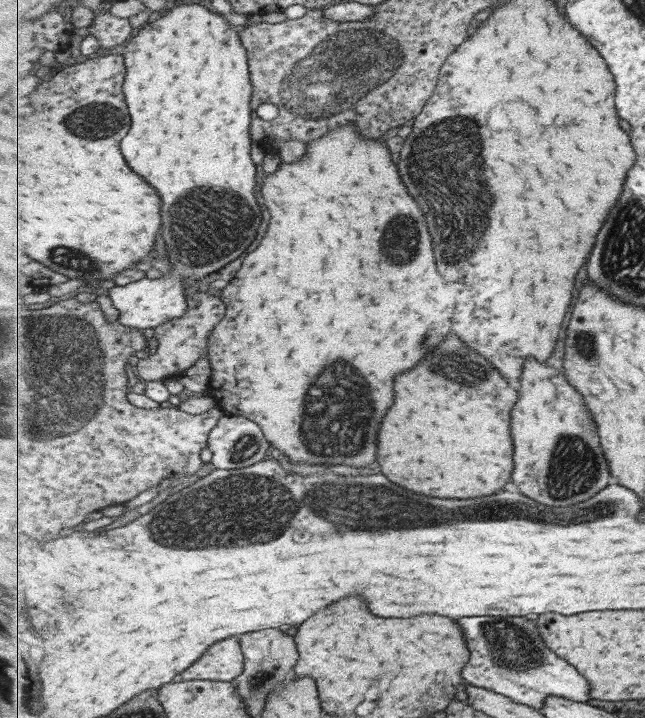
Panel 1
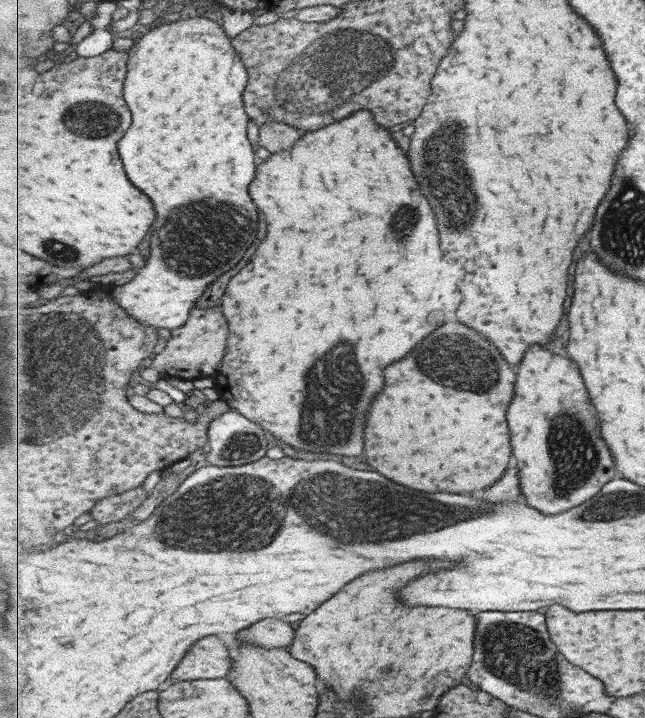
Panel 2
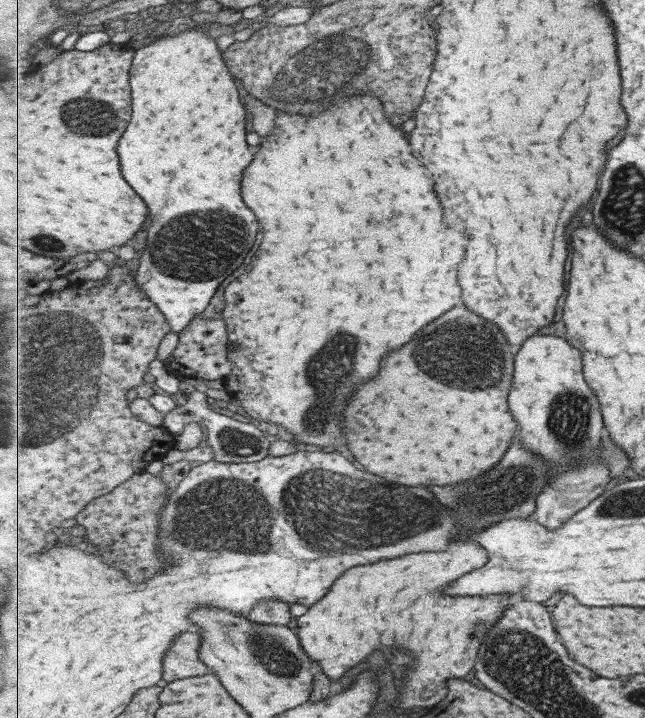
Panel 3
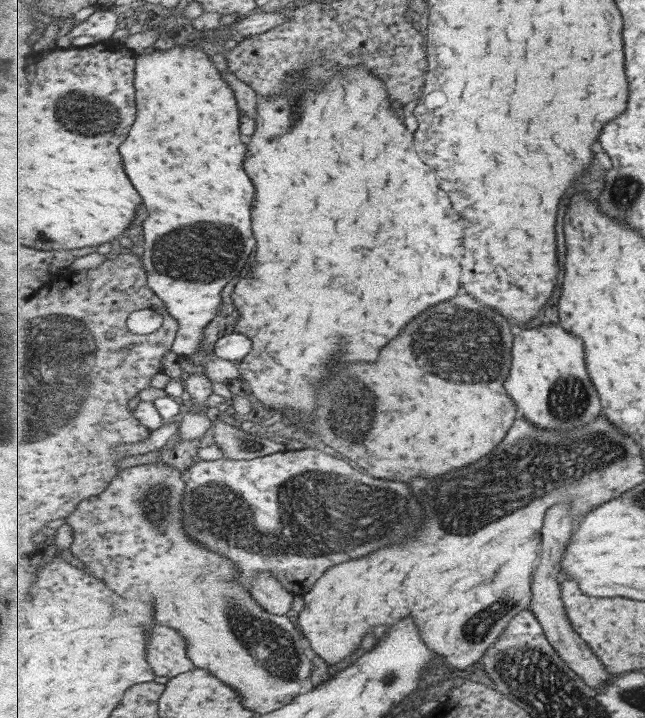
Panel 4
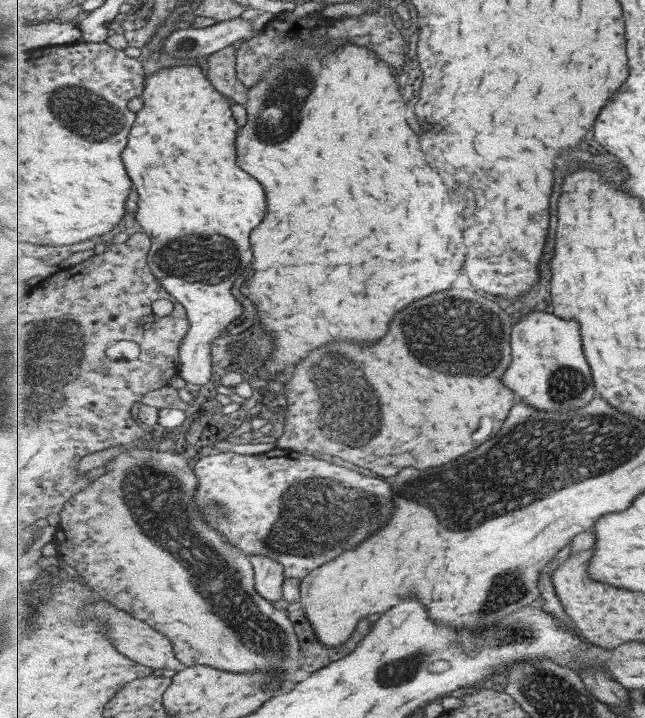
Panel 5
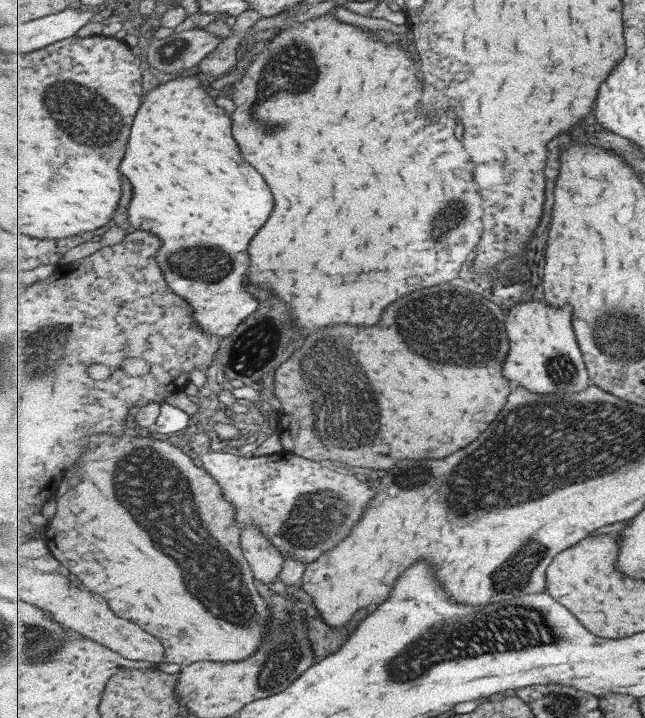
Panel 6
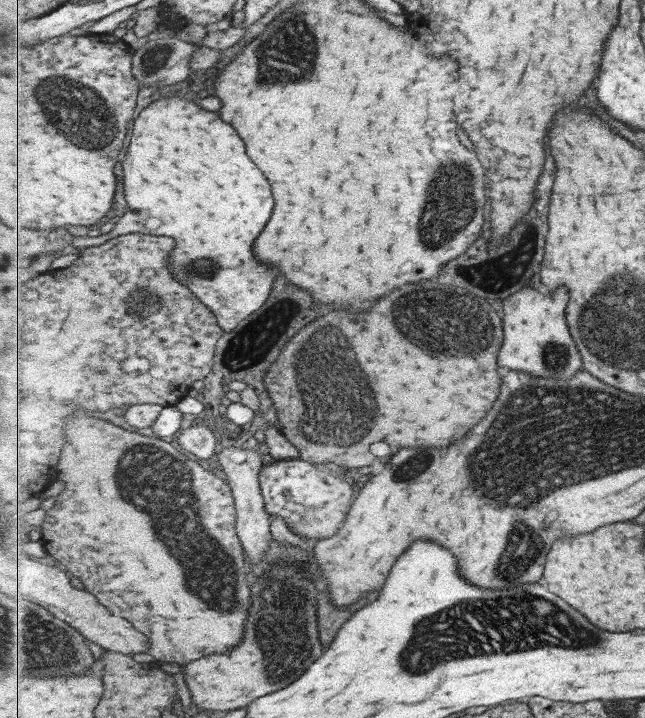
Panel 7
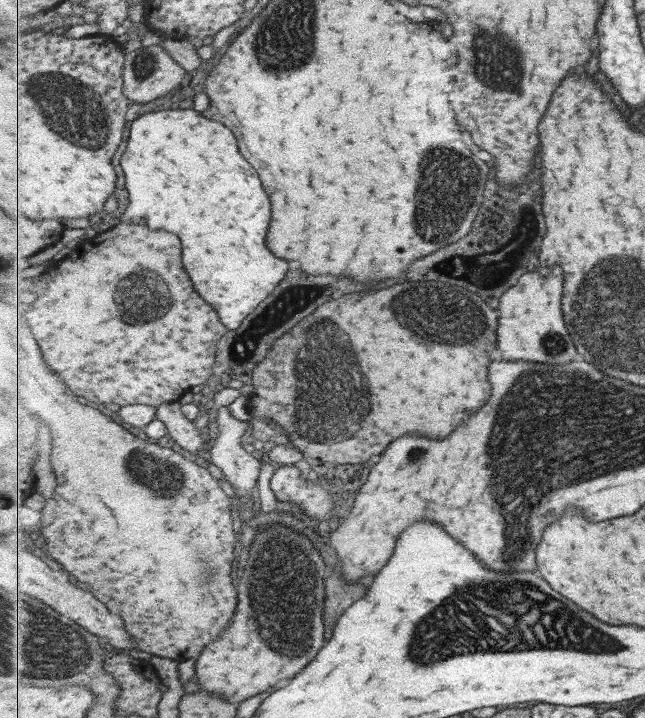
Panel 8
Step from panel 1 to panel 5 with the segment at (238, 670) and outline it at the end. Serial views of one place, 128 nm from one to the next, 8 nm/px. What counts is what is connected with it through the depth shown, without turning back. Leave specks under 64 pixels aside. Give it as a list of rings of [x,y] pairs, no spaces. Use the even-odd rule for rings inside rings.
[[[99,602],[97,608],[95,608],[95,614],[109,622],[111,636],[113,636],[112,640],[115,642],[116,648],[123,654],[126,654],[131,660],[149,666],[153,670],[172,670],[179,673],[187,668],[179,661],[178,654],[174,650],[174,642],[171,642],[170,638],[167,638],[165,634],[161,634],[160,630],[155,630],[153,626],[145,624],[143,620],[129,618],[127,612],[117,610],[109,602]]]

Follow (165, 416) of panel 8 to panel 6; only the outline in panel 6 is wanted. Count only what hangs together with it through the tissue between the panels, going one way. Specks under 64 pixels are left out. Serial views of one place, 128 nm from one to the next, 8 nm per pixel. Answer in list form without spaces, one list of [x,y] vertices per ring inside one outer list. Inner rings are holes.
[[[201,432],[190,438],[193,438],[191,450],[198,454],[202,467],[219,482],[225,500],[229,500],[235,506],[237,526],[241,530],[247,530],[249,526],[259,528],[269,538],[269,542],[275,544],[275,548],[279,548],[279,552],[283,556],[291,554],[295,560],[301,560],[306,565],[315,562],[327,550],[331,550],[339,542],[343,542],[343,536],[347,538],[353,532],[353,528],[361,522],[363,514],[367,512],[369,502],[377,496],[377,492],[369,484],[365,484],[365,488],[363,488],[363,482],[355,480],[352,475],[336,472],[333,464],[307,460],[307,458],[285,450],[260,457],[245,457],[233,448],[223,452],[211,451],[207,434]]]

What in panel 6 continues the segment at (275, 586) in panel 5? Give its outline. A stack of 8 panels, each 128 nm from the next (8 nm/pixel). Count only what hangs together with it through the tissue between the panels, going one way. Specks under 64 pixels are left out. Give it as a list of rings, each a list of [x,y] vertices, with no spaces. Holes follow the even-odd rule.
[[[255,526],[243,530],[243,552],[253,569],[254,576],[263,584],[271,584],[281,574],[285,560],[279,548]]]

